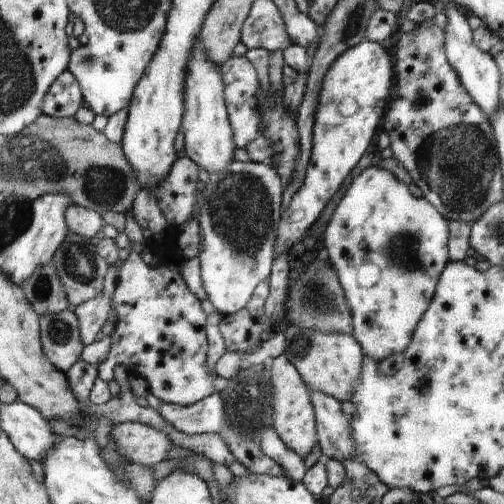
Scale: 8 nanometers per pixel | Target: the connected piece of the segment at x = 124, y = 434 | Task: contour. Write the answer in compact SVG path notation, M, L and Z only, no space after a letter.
M140 422L114 425L110 438L120 458L146 467L153 467L165 460L174 446L162 430Z

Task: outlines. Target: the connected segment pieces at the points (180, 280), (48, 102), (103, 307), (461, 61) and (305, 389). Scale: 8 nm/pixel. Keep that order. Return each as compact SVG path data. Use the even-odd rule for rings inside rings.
M162 247L155 251L160 259L159 266L151 266L144 262L140 253L131 250L118 271L112 296L117 322L111 334L109 354L97 366L98 377L108 383L113 379L114 367L124 366L129 374L144 378L148 392L161 402L187 407L220 388L221 381L215 372L210 372L206 362L208 339L204 328L208 310L204 310L200 294L196 294L196 290L188 286L188 278L184 278L185 258L173 248Z
M71 71L64 73L54 82L47 97L44 98L43 115L54 118L74 117L76 111L84 106L83 91Z
M102 293L76 307L75 314L80 319L80 334L85 345L92 344L108 320L110 298Z
M454 4L445 6L443 13L448 18L446 31L446 51L448 62L456 69L459 74L460 82L467 89L467 93L484 110L484 114L492 117L492 114L502 105L500 102L500 69L496 66L495 58L490 53L480 50L475 45L474 31L468 25L468 19L459 12Z
M284 355L273 359L272 386L276 386L274 428L278 438L290 450L303 459L316 448L318 444L318 427L315 423L315 408L311 402L311 392L299 369Z

